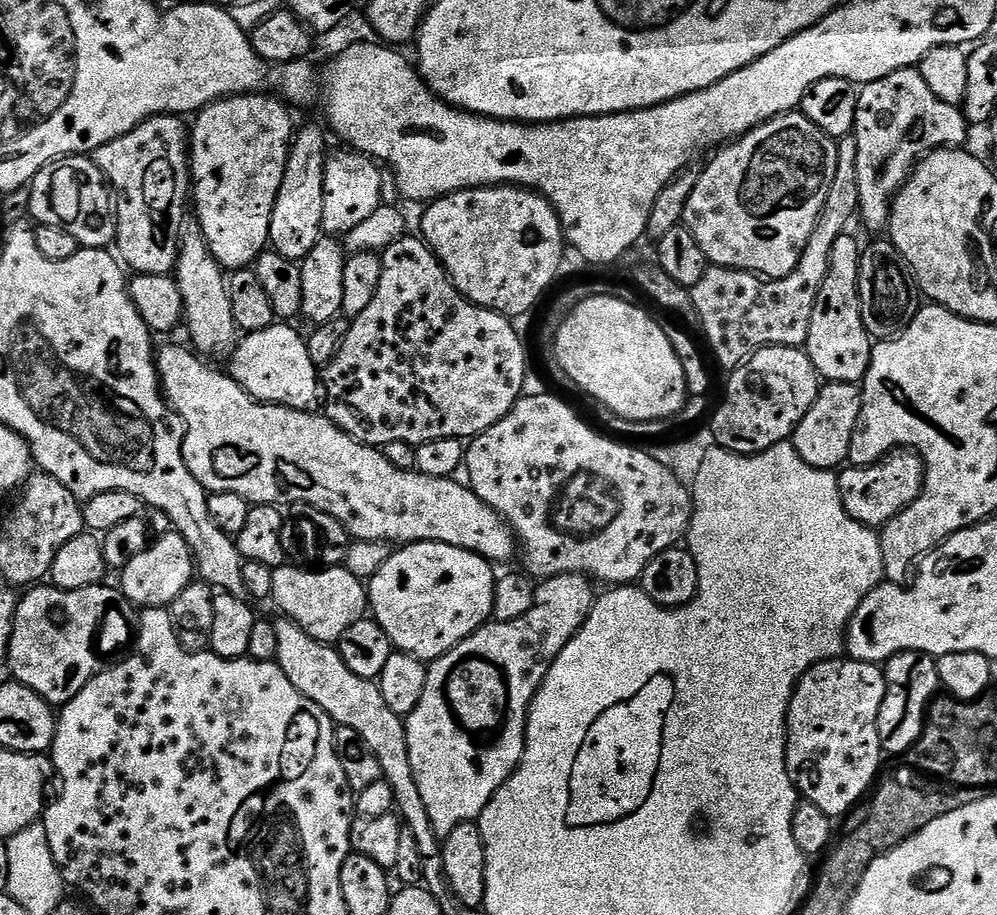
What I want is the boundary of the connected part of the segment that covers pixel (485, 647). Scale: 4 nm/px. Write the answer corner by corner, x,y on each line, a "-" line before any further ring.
551,576
550,579
536,584
536,597
534,606
530,606
530,611
522,618
514,622
485,623
484,627
476,629
474,634
463,637
460,643
453,644
449,652
428,664
428,677
426,678
426,690
422,690
422,702
418,702
415,710
406,718
408,730
408,749
410,750
410,766
414,770
414,782
418,782
418,794
422,794
422,802
426,806
426,814
430,814
430,826
434,826
436,833
440,837
446,837
454,826
462,826
479,821
482,810
494,798
494,794
505,782
512,777
520,760
524,756
524,731
528,728
528,708
532,705
532,700
536,697
536,691
540,688
540,683
544,680
544,675
550,670
552,661
574,638
574,634
586,622
593,604
596,603
597,593
592,592
593,581
586,576

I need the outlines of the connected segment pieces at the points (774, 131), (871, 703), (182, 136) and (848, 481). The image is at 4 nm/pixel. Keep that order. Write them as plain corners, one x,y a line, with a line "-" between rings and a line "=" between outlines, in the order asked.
785,112
782,116
776,116
757,128
752,128
747,134
741,136
721,147
715,153
716,157
702,168
698,182
694,186
694,194
690,194
690,202
686,202
686,214
683,227
694,234
694,242
702,246
702,254
706,254
709,265
717,268
733,268
739,272
753,272
766,280
781,280
795,270
800,261
800,255
804,253
806,242
810,242
810,234
814,234
814,226
820,220
820,215
826,202
826,194
830,194
830,182
834,182
834,174
838,170
838,144
833,137
827,136
810,118
806,118
803,112
=
851,658
824,660
813,666
796,683
788,711
786,766
797,793
830,817
840,818
851,813
873,787
872,779
880,768
880,756
882,757
878,738
878,714
886,698
887,685
881,665
=
161,114
151,116
134,130
106,142
90,158
102,170
114,193
116,214
115,251
119,259
136,274
167,276
175,269
176,256
180,252
184,203
190,200
190,132
179,115
=
894,448
873,464
861,468
845,467
839,473
839,478
842,506
846,514
867,528
879,530
920,496
924,488
924,462
910,448

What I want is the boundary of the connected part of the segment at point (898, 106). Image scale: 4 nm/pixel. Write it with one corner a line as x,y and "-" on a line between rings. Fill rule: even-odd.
903,68
894,74
886,74
886,78
878,78
874,82
863,85
858,92
858,110
856,111
856,126
854,129
854,139
858,146
858,209
859,219
864,219
864,224
872,232
885,231
888,228
888,220
892,216
892,201
896,199
897,192
908,177
912,174
912,169
916,167
918,161
927,156
929,152
935,152
938,148
960,148
968,140
968,131
970,125
964,118
964,113
957,105
947,104
942,102
942,98
934,98
934,93
931,92
930,86
926,86
926,78
922,78
922,74
916,68

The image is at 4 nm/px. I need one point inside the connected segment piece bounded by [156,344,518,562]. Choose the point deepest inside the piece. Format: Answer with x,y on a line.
234,444

